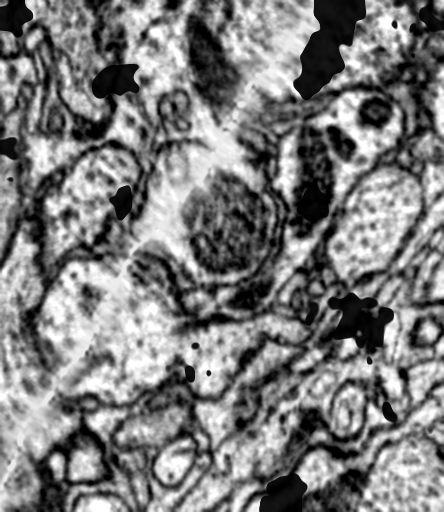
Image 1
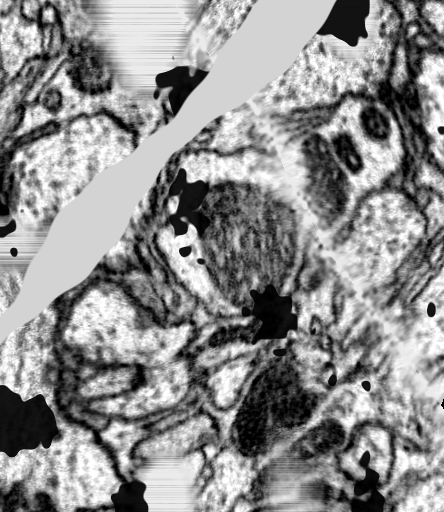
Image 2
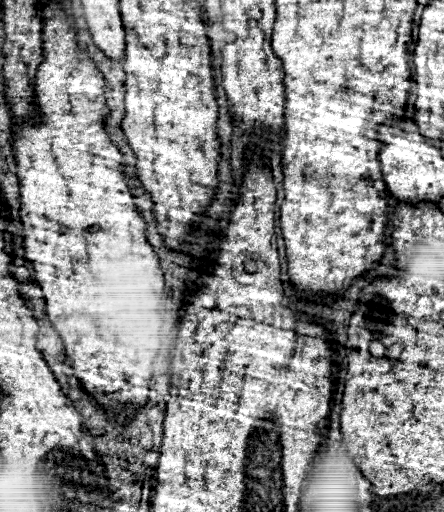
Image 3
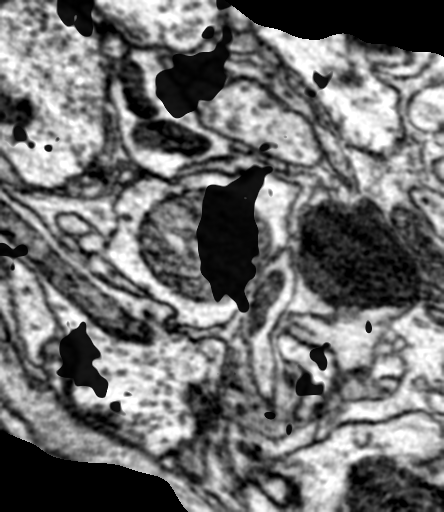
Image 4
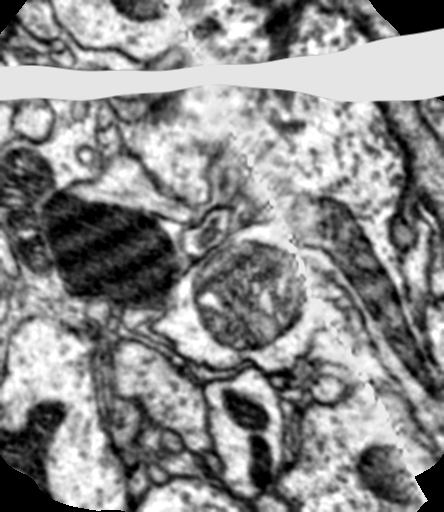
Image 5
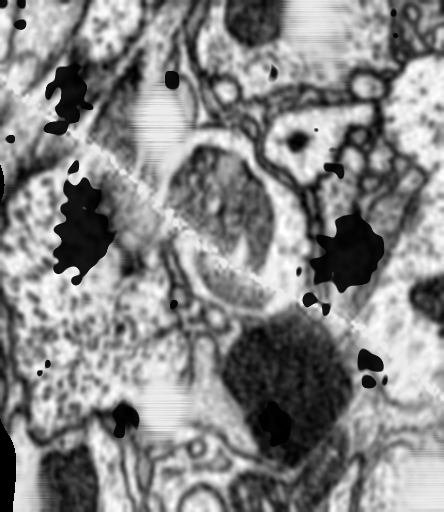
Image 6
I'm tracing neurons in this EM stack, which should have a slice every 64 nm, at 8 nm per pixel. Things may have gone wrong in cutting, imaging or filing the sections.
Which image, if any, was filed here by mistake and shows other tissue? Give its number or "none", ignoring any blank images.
3

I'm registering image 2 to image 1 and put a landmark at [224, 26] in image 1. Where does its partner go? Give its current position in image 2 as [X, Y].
[211, 1]

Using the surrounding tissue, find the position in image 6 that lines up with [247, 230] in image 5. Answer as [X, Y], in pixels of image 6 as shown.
[189, 283]

